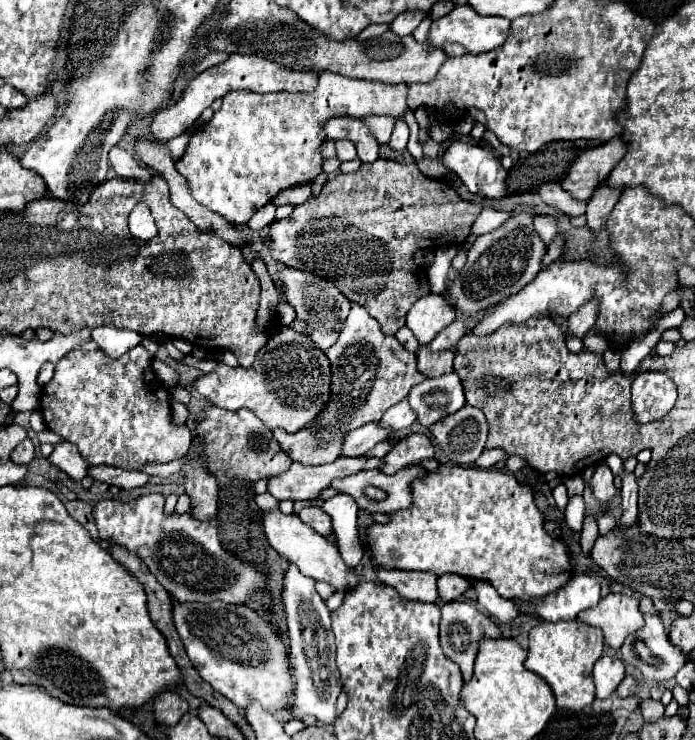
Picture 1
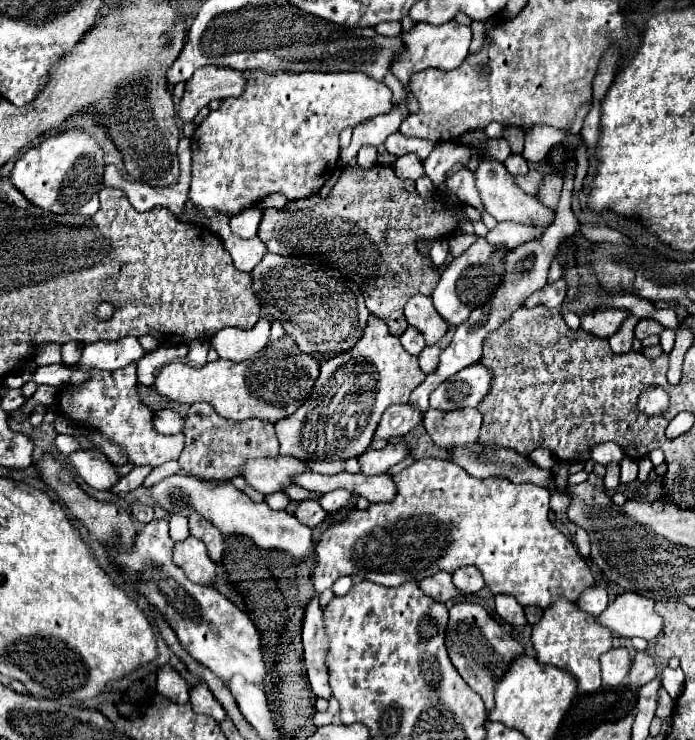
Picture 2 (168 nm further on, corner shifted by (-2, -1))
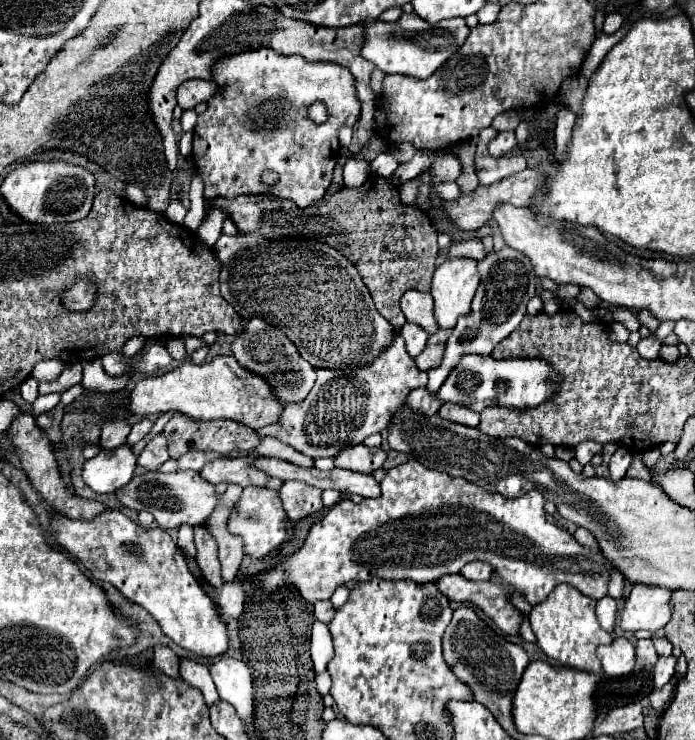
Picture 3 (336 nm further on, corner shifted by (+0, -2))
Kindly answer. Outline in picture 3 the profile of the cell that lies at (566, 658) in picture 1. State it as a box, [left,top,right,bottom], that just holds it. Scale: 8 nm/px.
[530,586,614,672]

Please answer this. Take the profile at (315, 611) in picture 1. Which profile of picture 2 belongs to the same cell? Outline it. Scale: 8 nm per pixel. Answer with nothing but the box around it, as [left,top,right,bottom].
[302,597,332,699]

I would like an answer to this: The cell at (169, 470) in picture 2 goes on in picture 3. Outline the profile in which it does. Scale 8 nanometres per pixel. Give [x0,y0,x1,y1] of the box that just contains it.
[178,452,220,472]

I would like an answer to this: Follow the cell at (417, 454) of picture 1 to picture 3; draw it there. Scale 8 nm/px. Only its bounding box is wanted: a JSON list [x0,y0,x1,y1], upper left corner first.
[334,444,386,474]

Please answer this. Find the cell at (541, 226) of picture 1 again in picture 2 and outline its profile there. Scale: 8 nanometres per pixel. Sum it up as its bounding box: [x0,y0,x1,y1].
[486,221,536,249]

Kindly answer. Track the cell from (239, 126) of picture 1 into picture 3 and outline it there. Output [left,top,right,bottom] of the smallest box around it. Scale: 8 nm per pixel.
[192,48,362,208]

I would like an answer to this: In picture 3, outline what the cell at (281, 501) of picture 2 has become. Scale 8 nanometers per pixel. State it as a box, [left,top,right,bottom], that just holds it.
[228,486,286,558]

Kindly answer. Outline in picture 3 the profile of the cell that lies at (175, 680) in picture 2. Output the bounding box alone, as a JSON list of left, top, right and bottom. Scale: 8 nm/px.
[154,646,180,678]

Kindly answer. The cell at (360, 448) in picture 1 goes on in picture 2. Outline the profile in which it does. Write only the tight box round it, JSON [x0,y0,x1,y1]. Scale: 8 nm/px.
[374,403,424,439]

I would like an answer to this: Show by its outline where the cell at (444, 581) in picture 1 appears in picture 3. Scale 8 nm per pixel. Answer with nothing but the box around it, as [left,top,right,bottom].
[460,562,492,582]

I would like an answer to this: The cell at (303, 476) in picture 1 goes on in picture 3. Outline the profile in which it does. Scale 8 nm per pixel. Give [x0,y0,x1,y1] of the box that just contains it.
[200,456,270,486]

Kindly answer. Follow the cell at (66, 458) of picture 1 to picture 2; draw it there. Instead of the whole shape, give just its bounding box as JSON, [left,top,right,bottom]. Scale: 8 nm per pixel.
[68,451,120,491]

